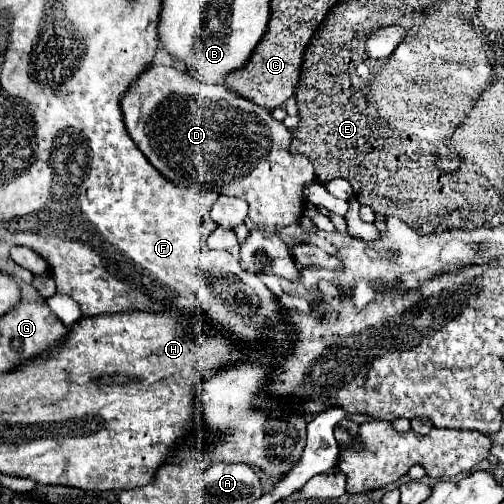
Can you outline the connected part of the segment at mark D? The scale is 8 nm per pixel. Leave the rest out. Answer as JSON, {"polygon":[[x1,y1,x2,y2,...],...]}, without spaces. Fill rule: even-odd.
{"polygon":[[152,63,152,67,148,67,148,71,144,71,144,75,140,75,140,79,136,79,136,83,132,83,132,87,128,87,128,91,122,95,120,99,122,103,122,115,124,115,124,125,128,135,132,137,132,141,136,143,136,147,148,157,148,161,172,183,180,185,180,187,190,187,190,185,208,185,208,189,214,189,218,193,224,195,232,195,232,197,244,197,250,205,250,219,260,225,260,227,284,227,290,223,298,221,298,215,302,213,302,185,308,185,314,181,314,167,312,163,304,157,304,155,292,155,288,151,290,141,292,141,292,133,290,129,286,129,282,123,272,119,272,113,266,111,264,107,258,107,246,99,240,99,236,93,228,91,222,85,206,85,200,83,196,79,192,79,190,73,176,69,174,65,158,65]]}

